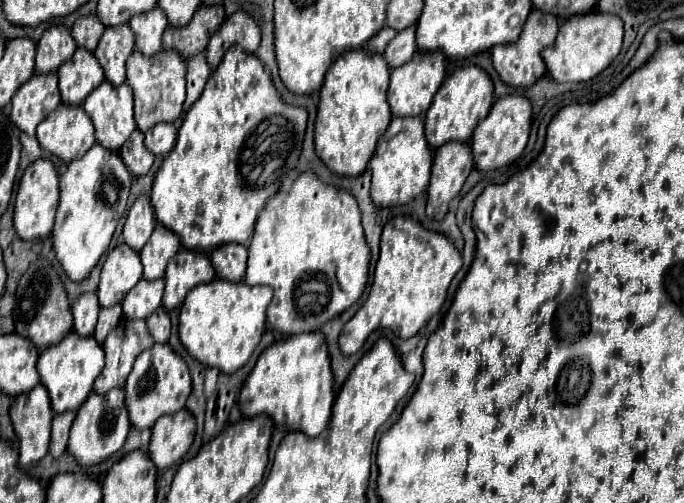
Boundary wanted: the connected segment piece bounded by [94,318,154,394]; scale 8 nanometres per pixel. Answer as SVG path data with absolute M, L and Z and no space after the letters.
M122 318L116 330L112 330L104 340L106 366L94 382L94 392L108 394L112 388L122 388L138 354L152 344L154 338L148 332L146 320Z

